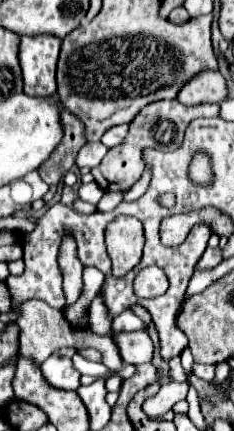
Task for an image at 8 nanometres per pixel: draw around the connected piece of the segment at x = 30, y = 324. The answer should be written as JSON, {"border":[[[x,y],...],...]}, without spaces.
{"border":[[[29,299],[29,301],[25,301],[19,307],[19,313],[21,313],[21,319],[17,323],[19,323],[19,329],[21,329],[21,337],[19,337],[19,341],[21,341],[21,357],[33,359],[35,365],[41,365],[49,355],[53,355],[61,347],[75,347],[75,349],[95,347],[97,351],[101,351],[103,363],[109,369],[119,371],[123,368],[124,363],[119,354],[117,343],[113,343],[113,339],[95,335],[89,329],[75,329],[75,327],[71,327],[69,321],[65,319],[63,311],[51,309],[45,301],[41,301],[41,299]]]}

